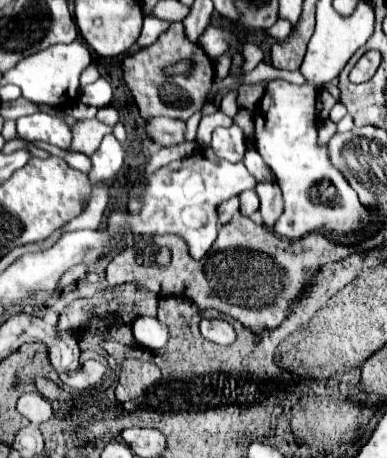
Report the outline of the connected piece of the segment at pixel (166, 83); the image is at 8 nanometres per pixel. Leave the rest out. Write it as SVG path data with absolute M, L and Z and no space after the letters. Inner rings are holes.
M173 23L165 33L161 33L153 45L143 47L133 55L127 55L121 63L121 69L123 69L123 81L127 83L133 99L139 107L139 115L143 119L165 115L171 119L187 121L193 113L201 111L215 77L211 57L197 43L189 41L185 37L185 31L179 31L179 23ZM179 59L191 59L195 65L193 73L189 77L165 77L163 67L177 63Z

